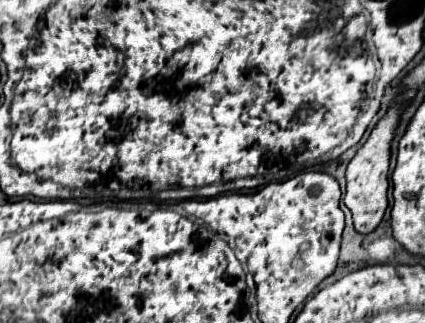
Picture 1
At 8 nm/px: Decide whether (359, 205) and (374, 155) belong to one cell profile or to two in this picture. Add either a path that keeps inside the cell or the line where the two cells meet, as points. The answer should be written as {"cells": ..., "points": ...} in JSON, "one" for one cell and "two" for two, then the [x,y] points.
{"cells":"one","points":[[375,171]]}

